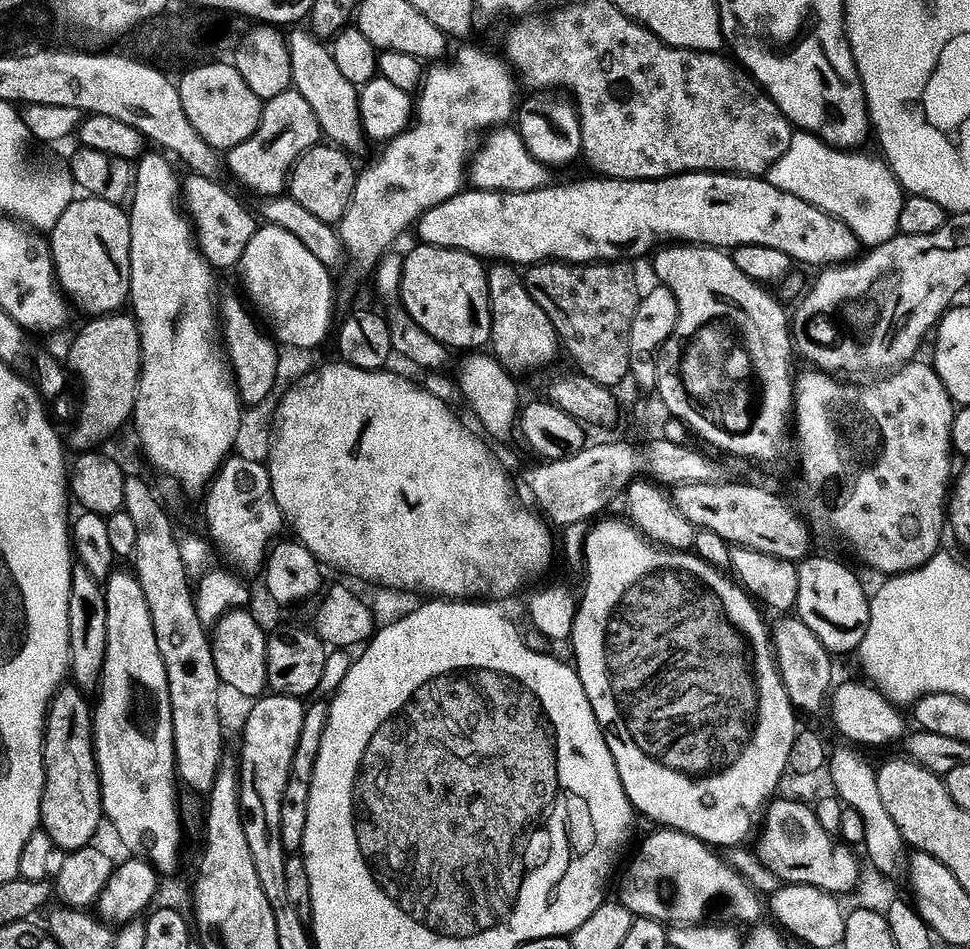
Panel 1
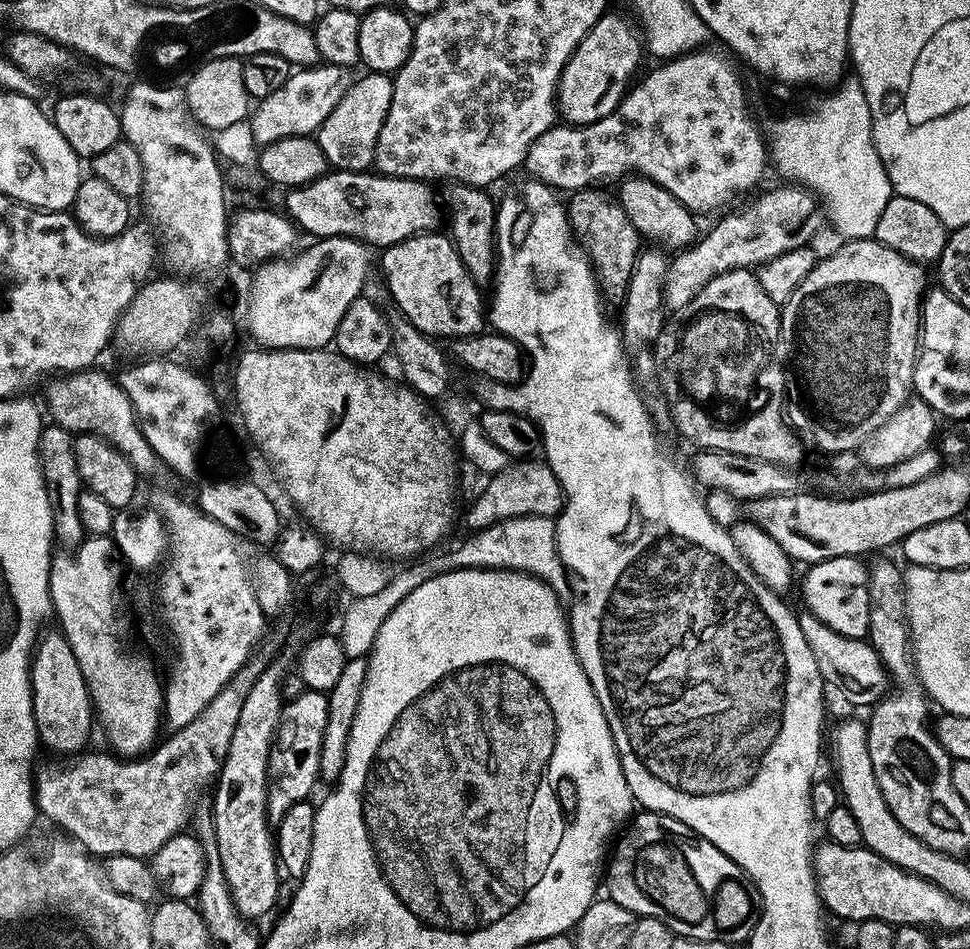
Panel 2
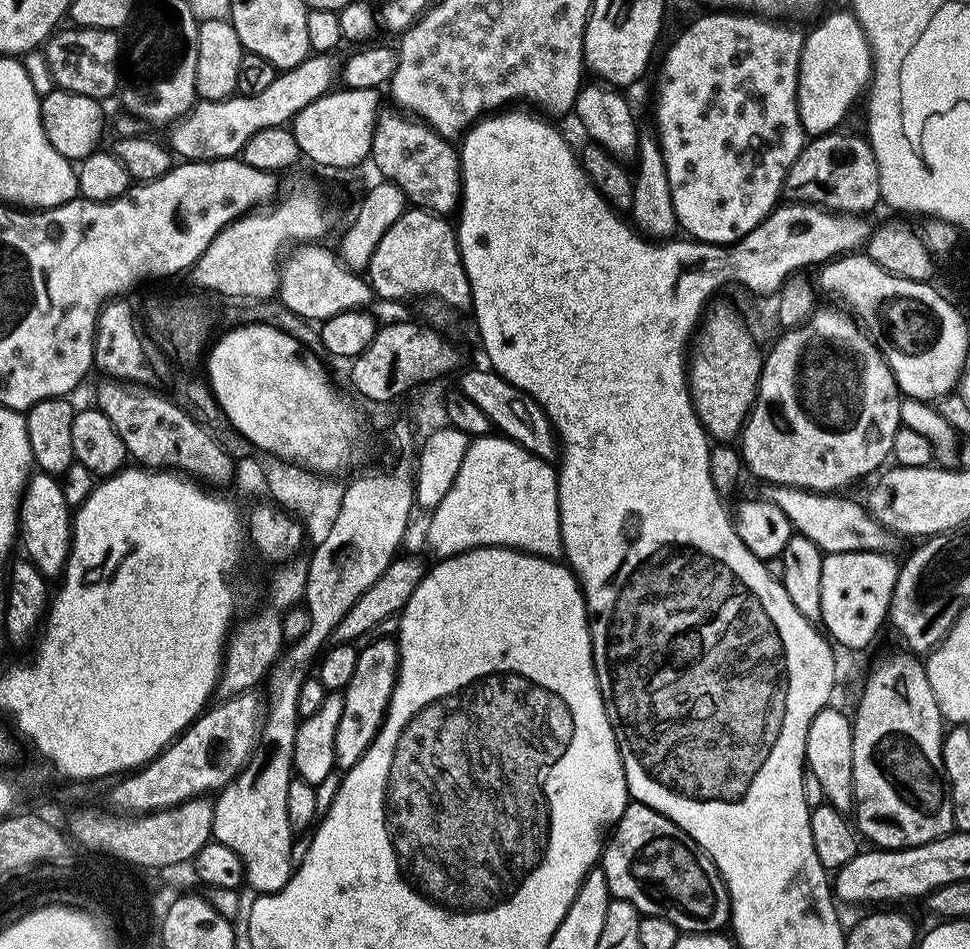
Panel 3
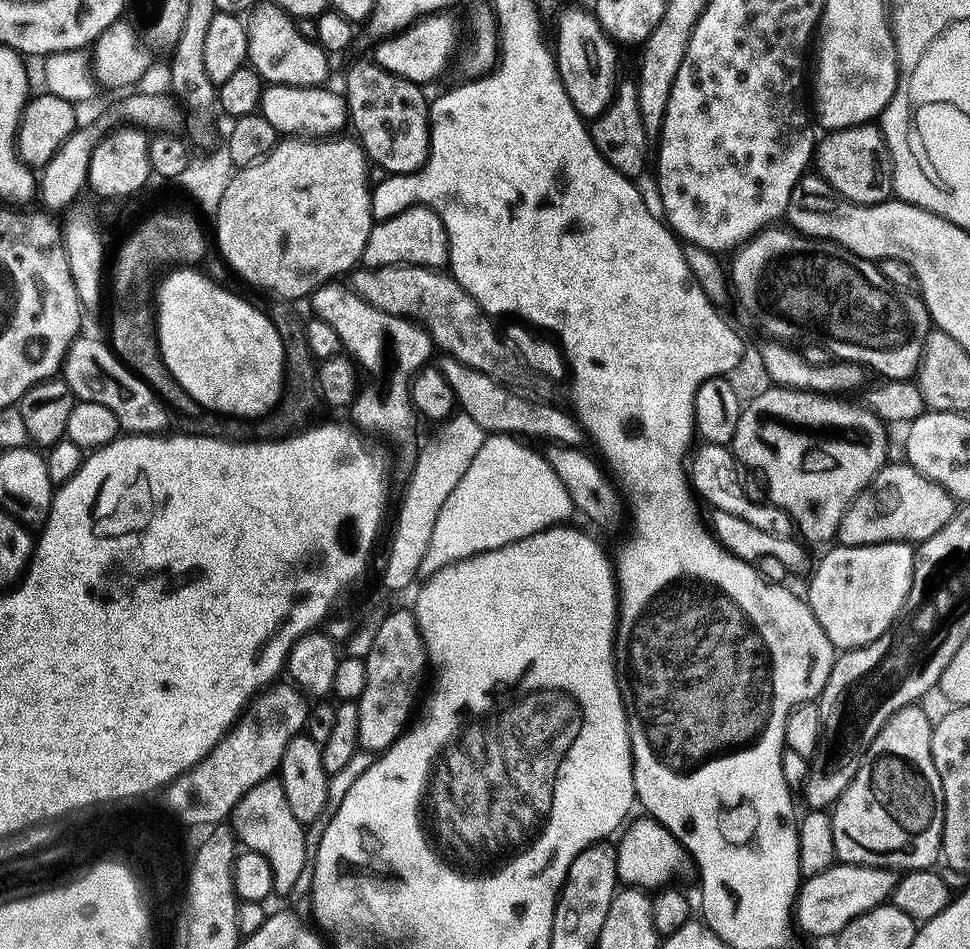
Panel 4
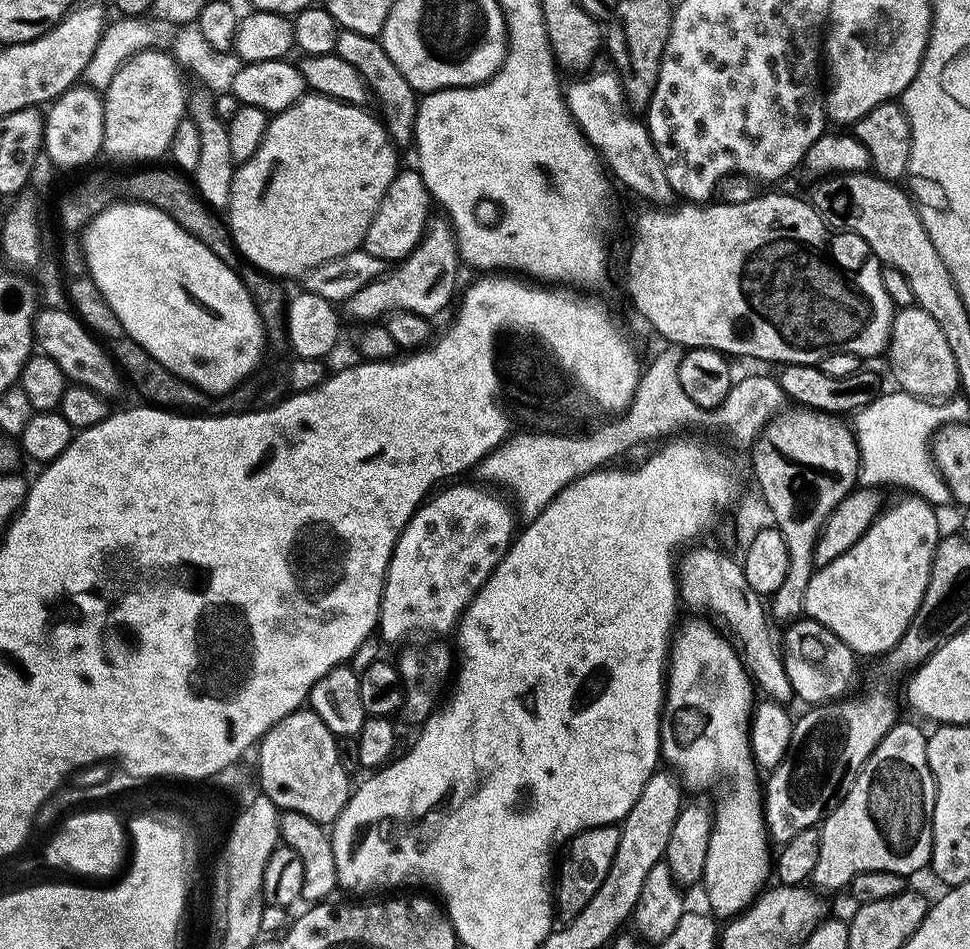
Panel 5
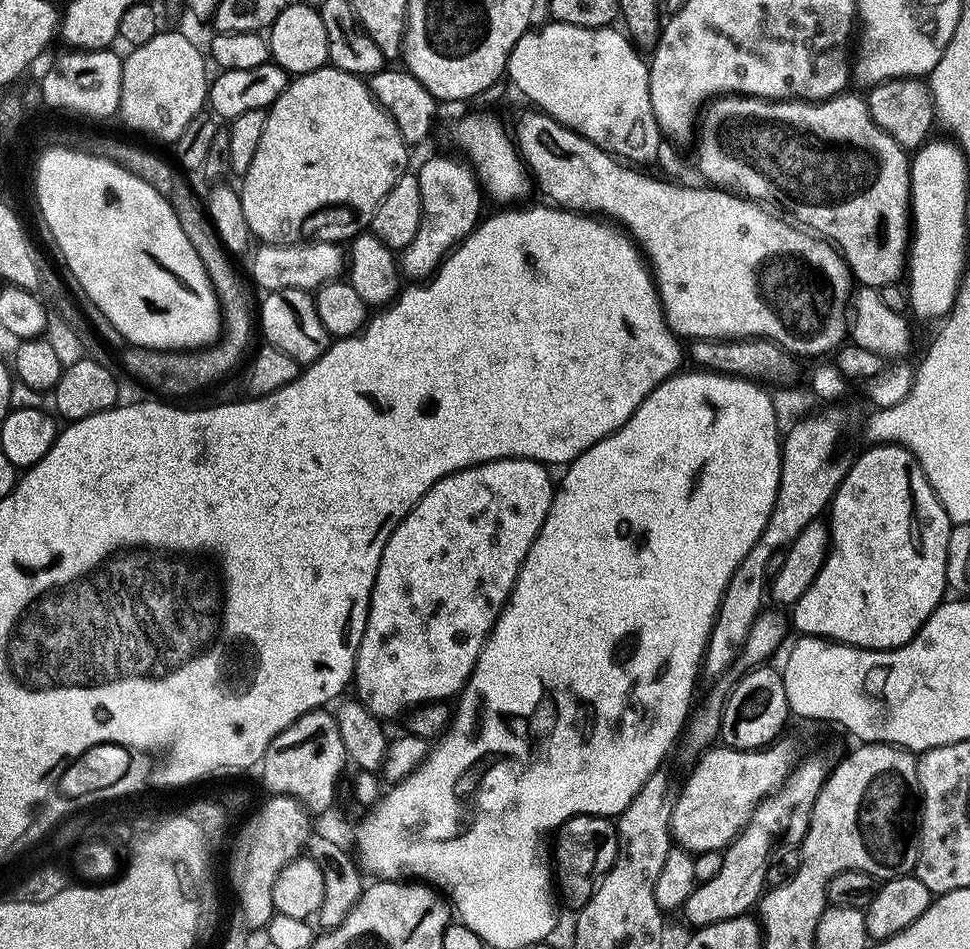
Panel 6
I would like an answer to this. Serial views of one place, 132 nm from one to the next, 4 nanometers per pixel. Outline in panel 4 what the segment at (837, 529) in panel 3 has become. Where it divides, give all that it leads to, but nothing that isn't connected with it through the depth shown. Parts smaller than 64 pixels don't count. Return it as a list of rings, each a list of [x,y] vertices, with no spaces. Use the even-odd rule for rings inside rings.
[[[713,444],[697,447],[690,460],[690,483],[695,495],[703,503],[705,500],[710,506],[709,509],[725,512],[734,518],[742,518],[742,522],[750,522],[750,526],[755,526],[757,530],[766,530],[766,534],[774,534],[778,538],[791,537],[794,525],[787,512],[771,502],[759,504],[758,501],[751,500],[747,490],[740,485],[740,476],[736,473],[736,468],[738,469],[738,461],[731,447],[723,448]]]

